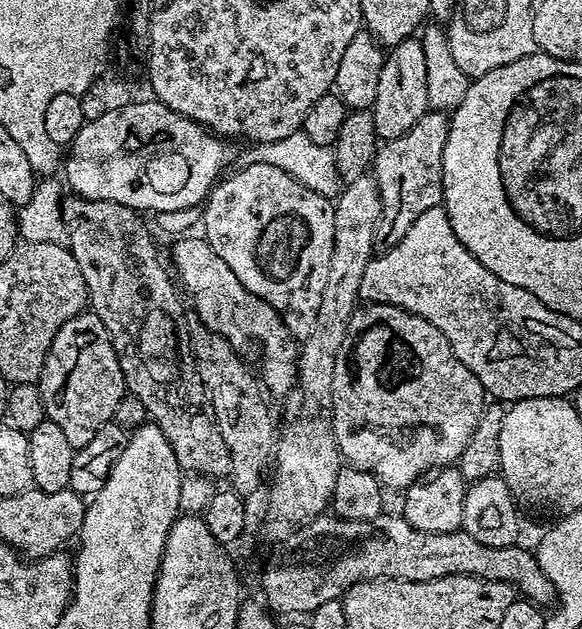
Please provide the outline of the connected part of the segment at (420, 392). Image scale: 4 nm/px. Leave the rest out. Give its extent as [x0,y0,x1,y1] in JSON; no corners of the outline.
[330,302,486,491]

